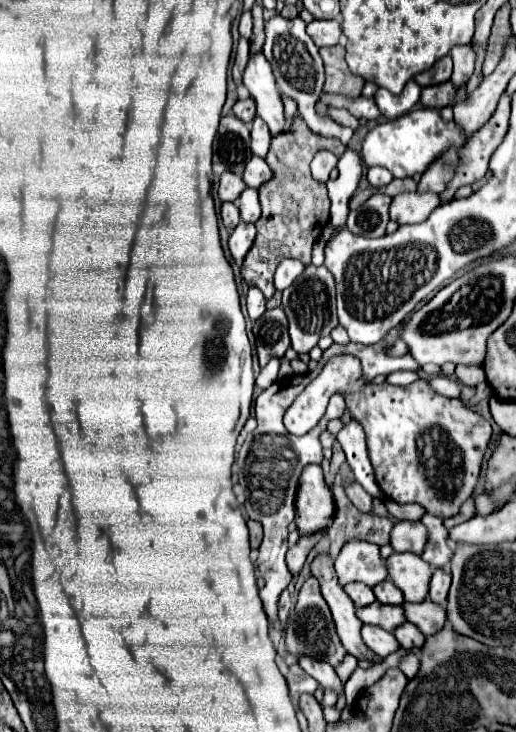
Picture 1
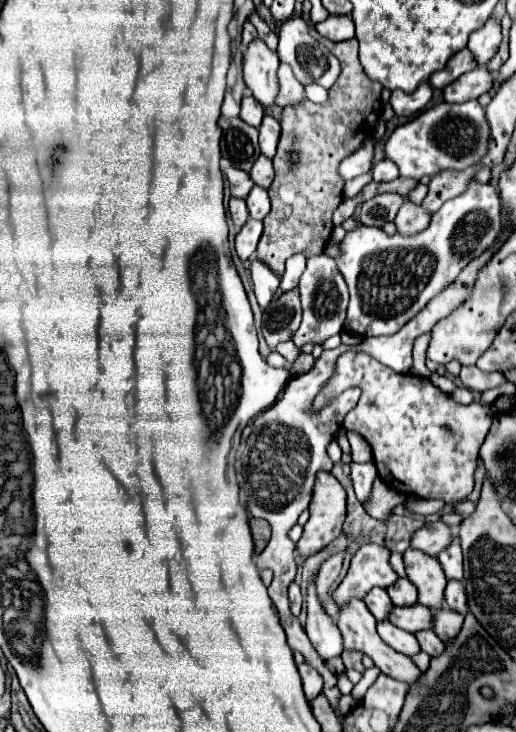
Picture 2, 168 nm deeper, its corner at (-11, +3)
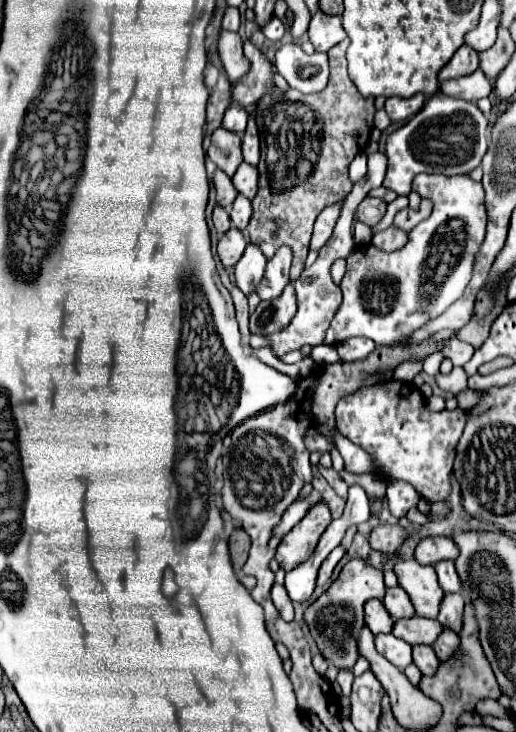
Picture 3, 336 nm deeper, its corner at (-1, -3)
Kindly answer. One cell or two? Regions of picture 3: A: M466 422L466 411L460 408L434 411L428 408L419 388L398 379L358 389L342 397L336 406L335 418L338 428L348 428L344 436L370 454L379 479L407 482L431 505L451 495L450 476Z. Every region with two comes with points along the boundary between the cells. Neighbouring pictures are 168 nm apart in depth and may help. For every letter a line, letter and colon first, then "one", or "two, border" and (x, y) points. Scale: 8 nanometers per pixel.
A: one

